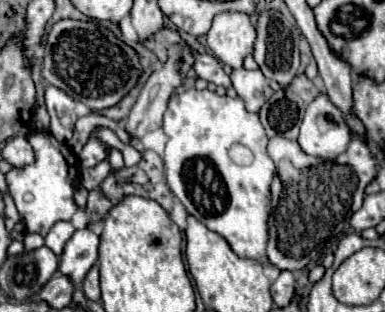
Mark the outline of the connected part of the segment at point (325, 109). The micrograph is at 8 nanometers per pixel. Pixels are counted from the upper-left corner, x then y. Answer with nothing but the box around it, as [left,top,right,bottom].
[298,91,350,159]

